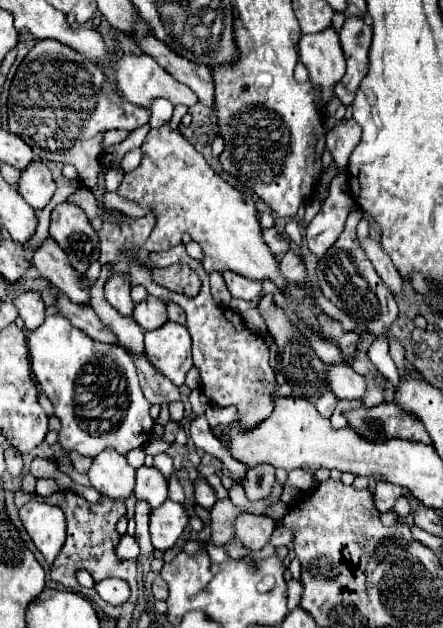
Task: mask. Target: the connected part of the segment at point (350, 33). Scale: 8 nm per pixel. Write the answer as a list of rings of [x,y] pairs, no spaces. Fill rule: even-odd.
[[[362,16],[346,18],[340,30],[340,44],[348,66],[342,78],[342,84],[346,86],[348,92],[354,92],[360,80],[368,72],[368,50],[372,44],[372,26],[366,24]]]

